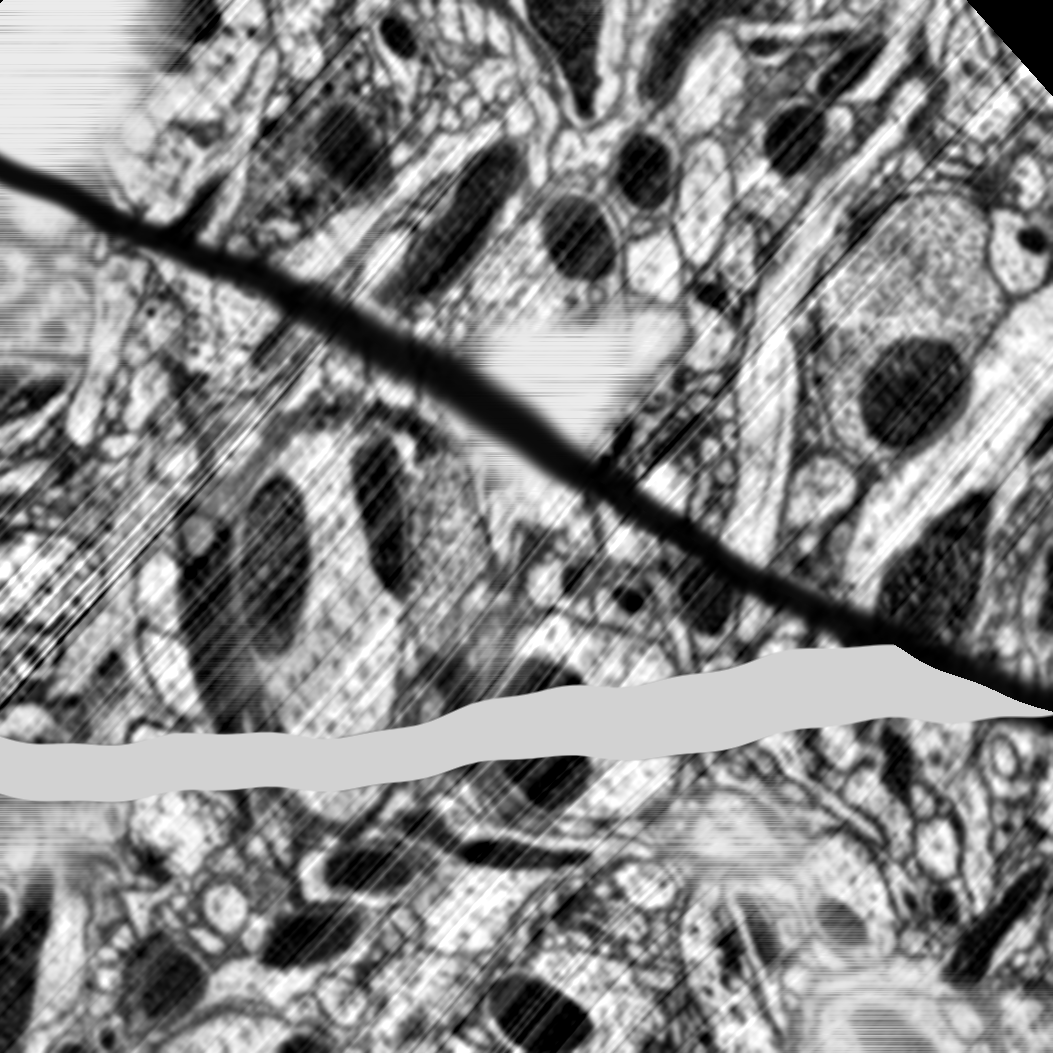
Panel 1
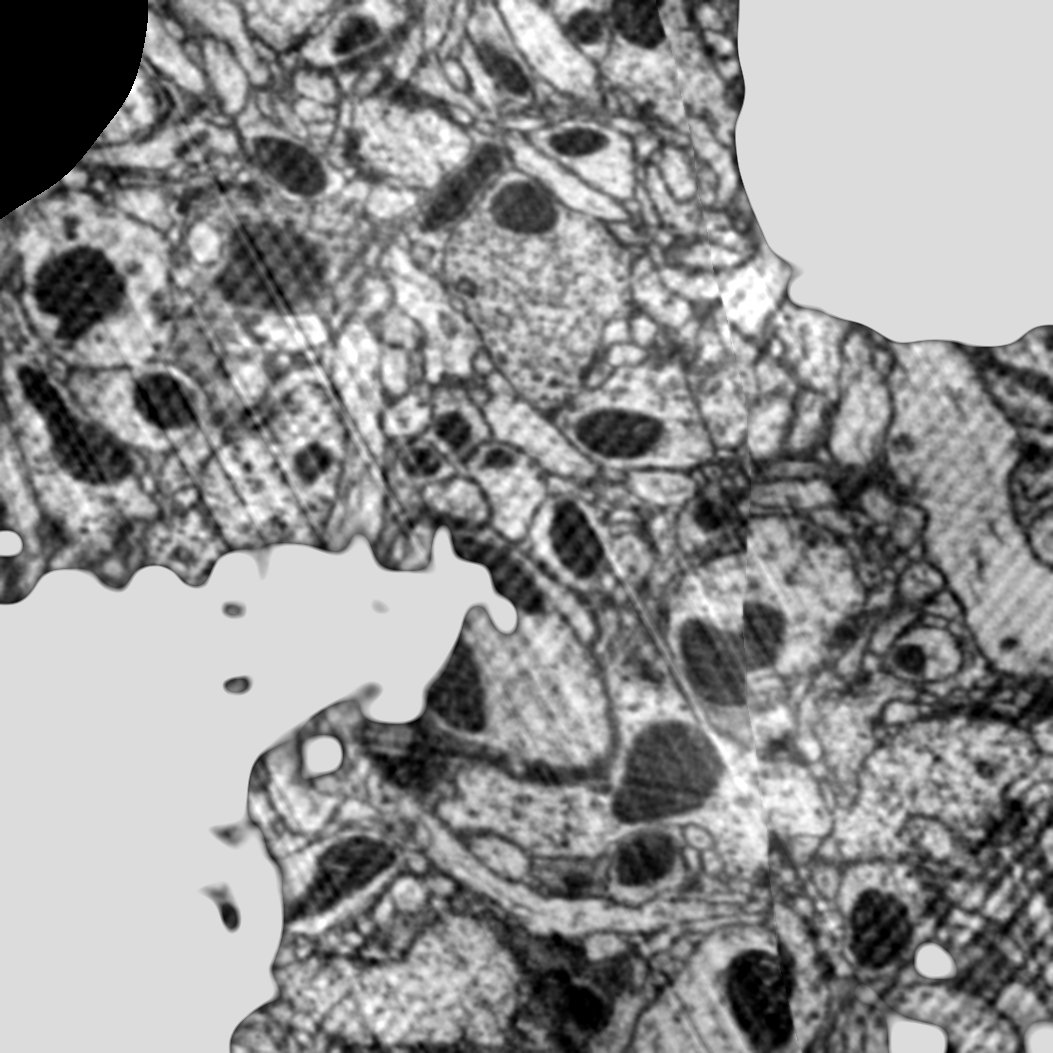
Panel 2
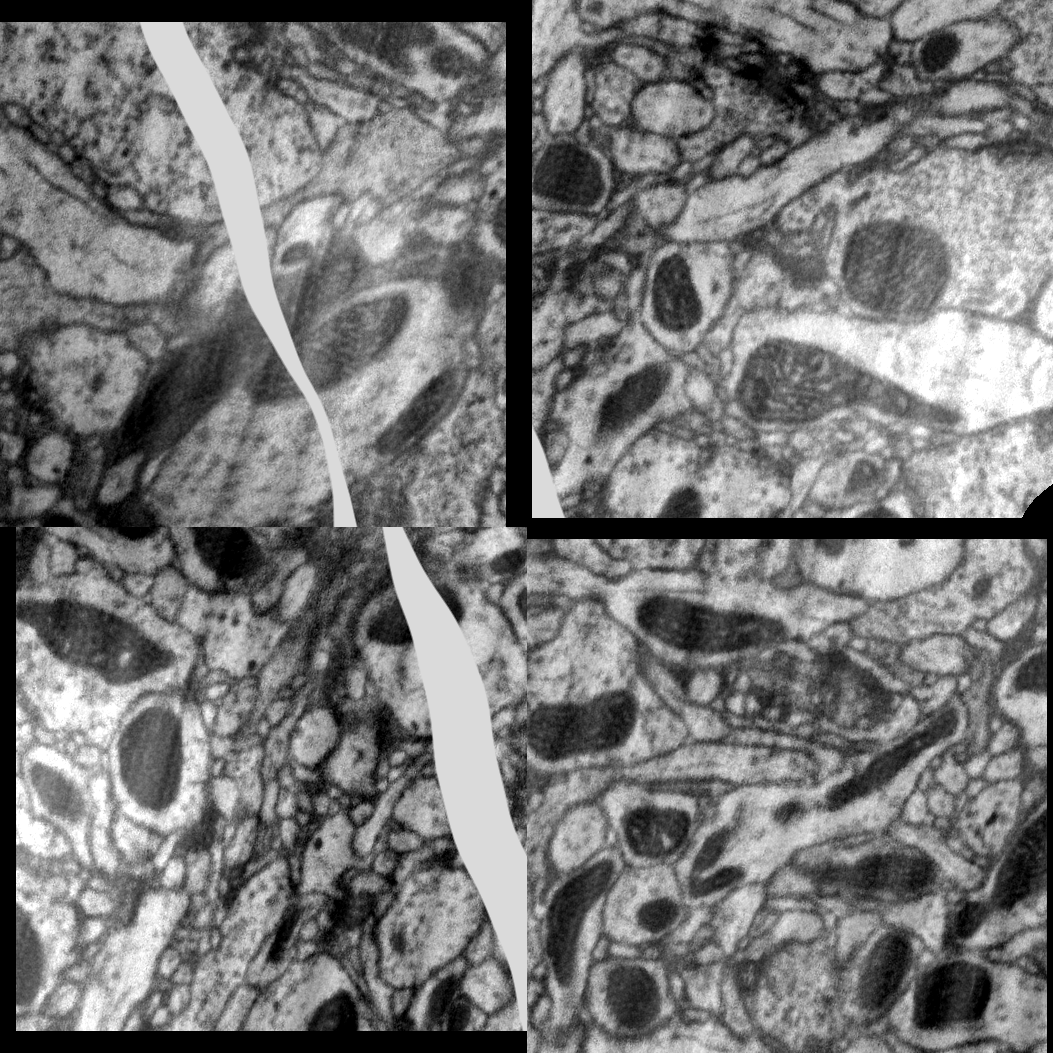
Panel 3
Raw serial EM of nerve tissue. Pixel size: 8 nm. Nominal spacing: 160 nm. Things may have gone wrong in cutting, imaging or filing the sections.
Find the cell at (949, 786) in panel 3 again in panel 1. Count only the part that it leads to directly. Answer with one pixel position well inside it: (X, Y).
(487, 73)

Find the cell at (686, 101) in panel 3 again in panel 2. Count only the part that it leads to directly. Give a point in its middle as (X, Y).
(953, 453)

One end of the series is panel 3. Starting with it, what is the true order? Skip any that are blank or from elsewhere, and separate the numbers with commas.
3, 1, 2

